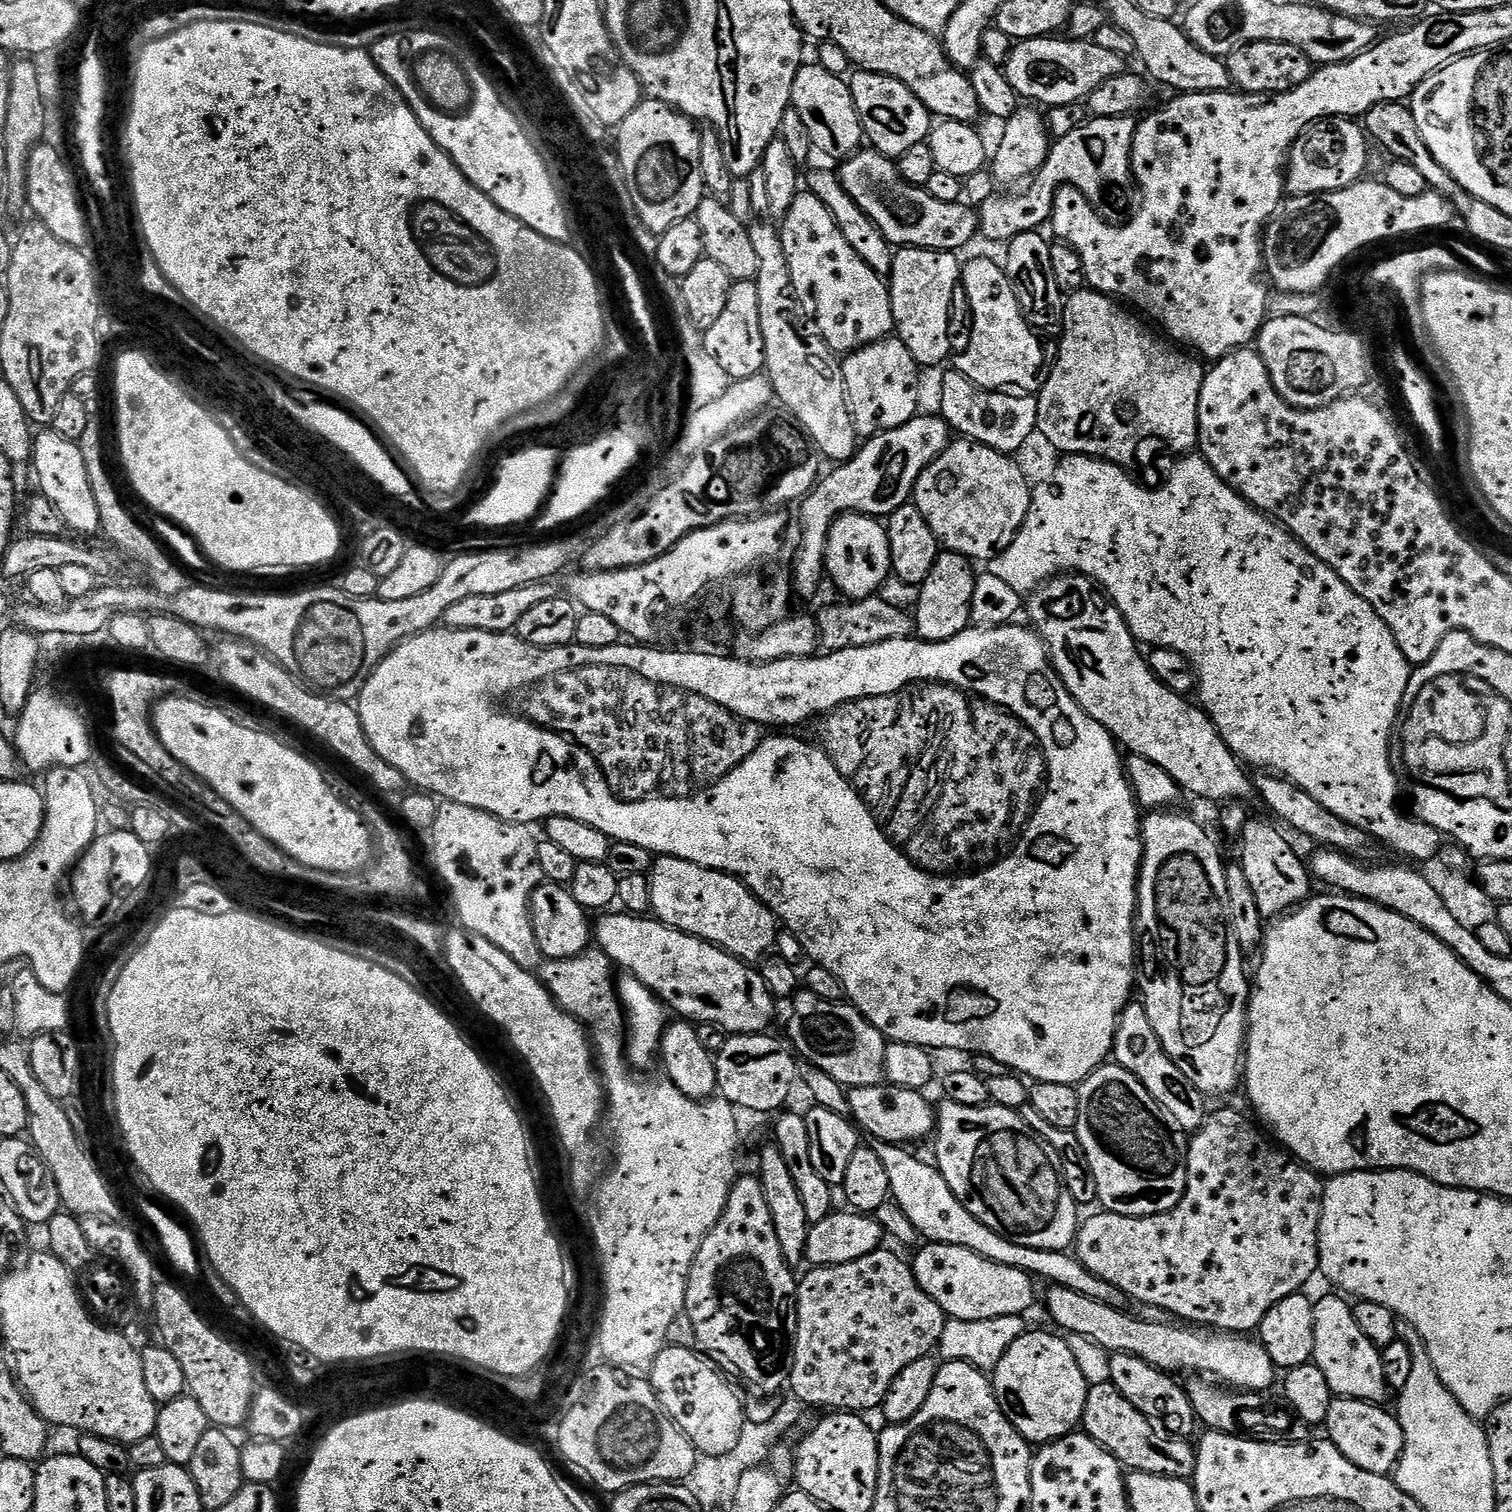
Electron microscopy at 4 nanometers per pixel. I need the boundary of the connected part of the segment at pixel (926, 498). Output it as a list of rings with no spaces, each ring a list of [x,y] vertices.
[[[956,438],[918,478],[914,503],[922,518],[926,518],[930,530],[934,530],[936,539],[947,551],[957,552],[970,562],[991,562],[995,556],[1005,552],[1019,534],[1026,514],[1032,509],[1032,494],[1033,489],[1022,476],[1022,471],[1011,455],[973,440]]]

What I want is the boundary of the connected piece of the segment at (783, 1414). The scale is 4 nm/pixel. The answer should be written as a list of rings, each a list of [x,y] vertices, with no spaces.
[[[793,1396],[779,1405],[777,1409],[777,1419],[764,1423],[750,1423],[745,1421],[741,1438],[738,1446],[732,1451],[722,1455],[701,1455],[691,1474],[690,1487],[698,1498],[701,1509],[716,1508],[724,1503],[730,1504],[738,1485],[742,1480],[745,1470],[763,1464],[771,1456],[776,1443],[781,1441],[782,1428],[794,1427],[806,1412],[805,1404]]]

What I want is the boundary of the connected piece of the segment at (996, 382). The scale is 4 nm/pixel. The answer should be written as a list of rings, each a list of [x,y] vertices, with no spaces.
[[[992,260],[965,263],[962,268],[962,292],[968,295],[968,308],[972,311],[972,341],[964,356],[955,357],[955,371],[970,378],[970,382],[979,388],[1035,393],[1041,379],[1044,348],[1036,337],[1039,335],[1024,317],[1007,271]]]

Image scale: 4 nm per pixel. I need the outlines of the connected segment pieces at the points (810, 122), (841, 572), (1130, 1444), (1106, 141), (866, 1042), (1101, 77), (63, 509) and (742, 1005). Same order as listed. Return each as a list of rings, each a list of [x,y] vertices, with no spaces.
[[[819,62],[805,63],[794,78],[792,107],[802,114],[802,122],[806,122],[806,130],[810,130],[813,149],[819,155],[821,152],[840,162],[861,151],[866,140],[864,127],[858,118],[852,89],[845,77],[830,74],[830,70],[826,70]]]
[[[845,514],[832,523],[828,549],[824,552],[826,576],[849,601],[875,597],[893,575],[887,527],[879,519],[859,514]]]
[[[1111,1382],[1107,1384],[1093,1384],[1088,1389],[1082,1428],[1089,1436],[1094,1437],[1107,1452],[1113,1452],[1116,1459],[1120,1461],[1125,1469],[1138,1472],[1153,1472],[1159,1476],[1191,1477],[1196,1470],[1196,1448],[1193,1447],[1193,1445],[1188,1445],[1187,1442],[1184,1441],[1184,1438],[1171,1440],[1168,1436],[1159,1436],[1159,1434],[1156,1433],[1155,1426],[1144,1416],[1147,1415],[1145,1415],[1141,1409],[1133,1406],[1128,1399],[1120,1393],[1115,1384]]]
[[[1097,116],[1074,130],[1074,134],[1059,137],[1049,147],[1046,162],[1031,177],[1029,188],[1021,196],[1003,200],[1000,194],[995,194],[979,204],[979,235],[1007,242],[1023,232],[1043,229],[1043,224],[1045,227],[1052,219],[1053,198],[1065,186],[1079,190],[1106,223],[1113,226],[1128,223],[1136,215],[1140,202],[1140,189],[1132,174],[1132,139],[1136,137],[1136,125],[1132,116]]]
[[[801,990],[791,997],[792,1017],[788,1020],[791,1047],[807,1063],[818,1066],[845,1089],[875,1088],[885,1079],[884,1046],[886,1037],[848,1002],[823,1000],[818,994]]]
[[[1050,35],[1019,41],[1012,49],[1008,63],[1003,65],[1017,96],[1033,105],[1057,108],[1063,104],[1079,104],[1087,101],[1088,95],[1098,90],[1102,82],[1125,71],[1125,57],[1102,50],[1102,46],[1092,40],[1056,39],[1060,38]]]
[[[55,434],[37,435],[32,441],[31,463],[36,464],[36,480],[41,488],[39,491],[58,516],[64,519],[66,527],[73,528],[84,536],[92,536],[99,528],[101,530],[102,523],[90,474],[86,470],[86,462],[82,458],[82,450],[77,441],[64,440]]]
[[[612,914],[601,915],[604,917],[600,921],[597,919],[594,924],[594,940],[599,951],[603,952],[617,969],[624,968],[620,970],[637,976],[671,1011],[673,1008],[677,1012],[677,1017],[697,1025],[714,1024],[728,1034],[760,1034],[767,1029],[764,1027],[771,1022],[777,1001],[766,986],[760,971],[751,963],[715,948],[713,944],[706,944],[697,936],[661,924],[655,918],[637,918],[631,914],[608,915]]]

